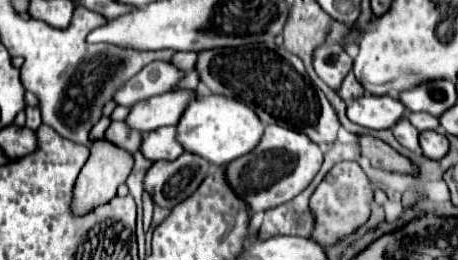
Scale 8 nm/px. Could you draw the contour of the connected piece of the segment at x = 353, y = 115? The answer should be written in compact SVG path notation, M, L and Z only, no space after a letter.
M363 93L361 97L357 97L355 101L349 101L347 103L347 117L361 125L361 127L367 127L367 129L391 129L391 125L405 113L405 107L403 103L399 103L397 99L389 97L389 95L369 95L369 93Z

